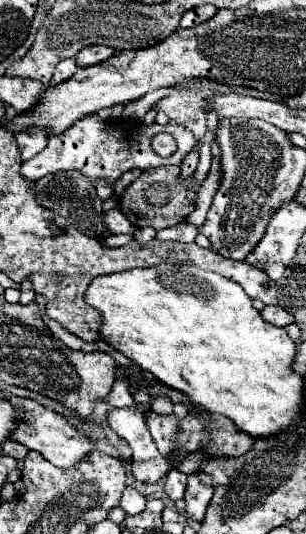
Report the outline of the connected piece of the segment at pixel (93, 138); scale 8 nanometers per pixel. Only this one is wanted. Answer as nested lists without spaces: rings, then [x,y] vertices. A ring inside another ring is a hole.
[[[86,115],[82,117],[78,123],[74,123],[70,129],[66,129],[60,135],[50,135],[50,141],[46,145],[46,149],[42,153],[38,153],[36,157],[28,159],[22,163],[20,173],[30,179],[30,181],[38,181],[44,175],[56,173],[56,171],[80,171],[86,177],[90,177],[92,181],[106,177],[108,181],[118,179],[122,173],[138,167],[138,169],[152,169],[152,167],[164,167],[164,165],[178,165],[194,147],[198,145],[196,137],[184,127],[178,125],[174,121],[170,121],[168,125],[126,125],[126,123],[104,123],[100,121],[96,115]],[[156,133],[170,133],[176,139],[178,149],[170,155],[170,157],[158,157],[150,145],[152,137]]]

